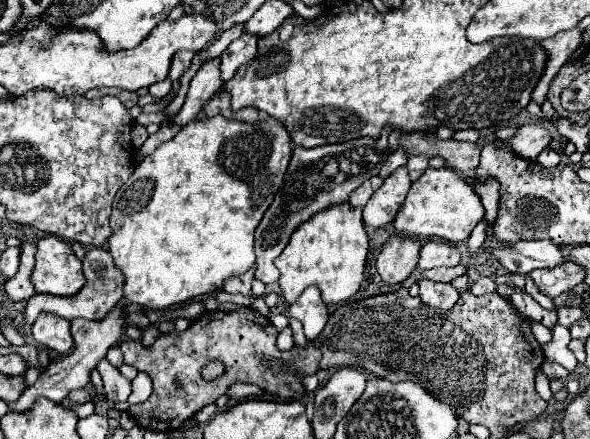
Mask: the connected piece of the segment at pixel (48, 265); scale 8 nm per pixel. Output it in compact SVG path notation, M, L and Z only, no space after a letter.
M44 237L38 241L32 283L36 293L64 297L76 295L84 287L82 261L74 255L68 241L60 237Z

